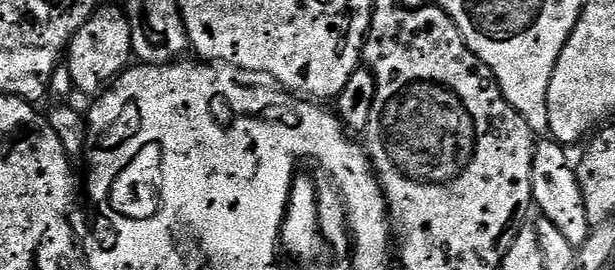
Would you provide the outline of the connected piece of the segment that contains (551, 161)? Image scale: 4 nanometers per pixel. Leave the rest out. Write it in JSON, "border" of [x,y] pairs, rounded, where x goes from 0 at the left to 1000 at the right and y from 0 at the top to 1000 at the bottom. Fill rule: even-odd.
{"border":[[[880,522],[867,548],[867,622],[863,626],[863,700],[867,744],[878,807],[898,819],[904,844],[928,893],[928,907],[945,919],[954,893],[961,830],[941,700],[937,630],[928,615],[928,589],[919,578],[920,548],[904,522]],[[893,526],[893,530],[886,530]]]}

